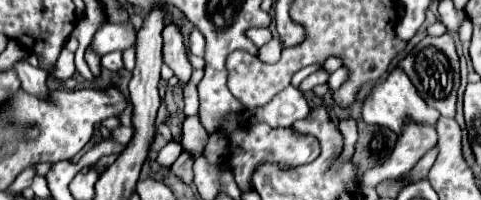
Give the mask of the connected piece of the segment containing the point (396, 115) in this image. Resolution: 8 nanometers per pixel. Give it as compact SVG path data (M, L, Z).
M395 67L365 97L365 101L361 105L361 117L363 117L363 121L375 123L375 125L385 125L385 127L393 129L395 133L399 133L401 123L405 123L405 121L433 121L435 123L439 119L439 113L435 109L429 109L429 105L425 105L425 101L419 97L419 93L415 91L413 83L403 73L403 69Z

